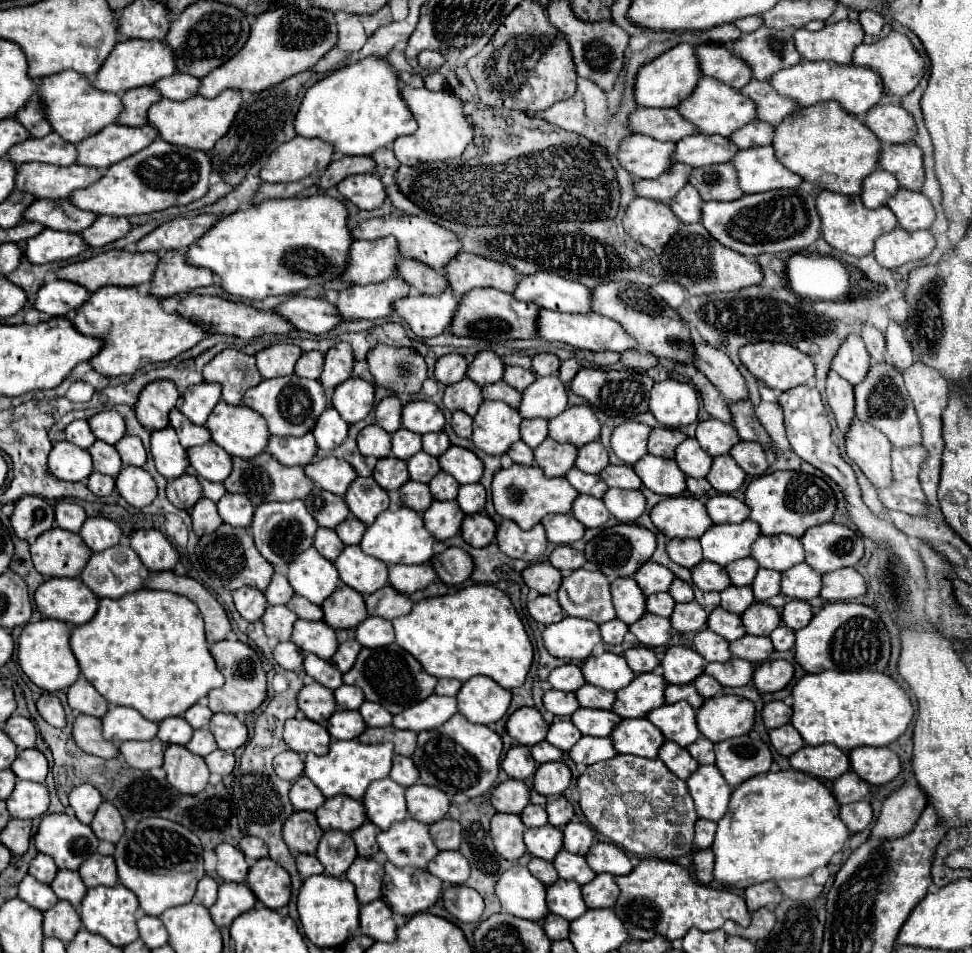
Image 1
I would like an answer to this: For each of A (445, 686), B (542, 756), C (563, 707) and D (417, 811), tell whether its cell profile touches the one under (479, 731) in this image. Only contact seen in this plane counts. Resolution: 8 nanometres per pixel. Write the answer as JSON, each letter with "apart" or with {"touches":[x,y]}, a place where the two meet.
{"A":"apart","B":"apart","C":"apart","D":{"touches":[434,787]}}

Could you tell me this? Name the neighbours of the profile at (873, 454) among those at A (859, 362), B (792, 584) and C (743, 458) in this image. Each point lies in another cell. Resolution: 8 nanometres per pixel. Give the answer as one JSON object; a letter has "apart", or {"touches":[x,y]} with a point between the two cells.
{"A":"apart","B":"apart","C":"apart"}

